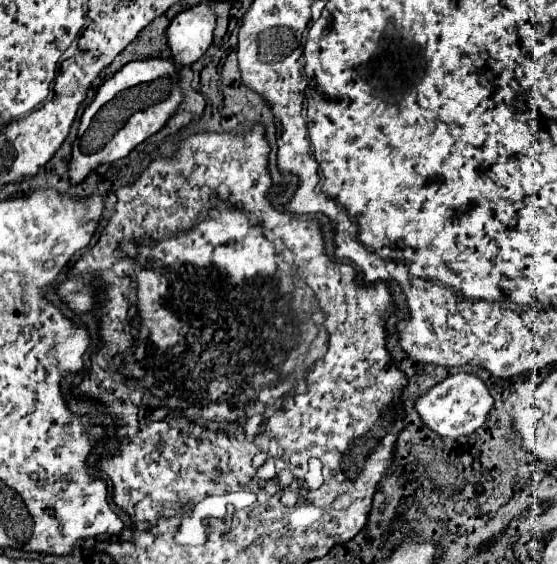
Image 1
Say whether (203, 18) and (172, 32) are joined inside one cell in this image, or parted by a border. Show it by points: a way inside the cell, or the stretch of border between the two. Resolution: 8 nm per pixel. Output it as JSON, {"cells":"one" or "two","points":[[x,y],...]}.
{"cells":"one","points":[[189,29]]}

